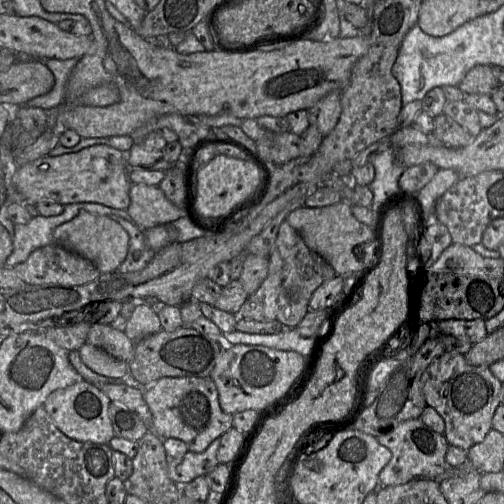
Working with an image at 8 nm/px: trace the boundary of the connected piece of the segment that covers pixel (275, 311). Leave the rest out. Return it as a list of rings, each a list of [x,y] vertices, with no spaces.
[[[285,220],[280,225],[269,256],[267,278],[255,293],[248,296],[235,315],[259,322],[279,321],[285,326],[296,328],[309,311],[308,304],[314,291],[336,275],[332,266],[311,250],[300,234]]]

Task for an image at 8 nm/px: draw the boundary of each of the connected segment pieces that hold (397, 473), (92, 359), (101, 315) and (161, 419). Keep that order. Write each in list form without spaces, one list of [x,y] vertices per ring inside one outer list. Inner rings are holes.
[[[420,418],[409,419],[396,427],[382,429],[377,440],[392,453],[391,460],[379,473],[379,481],[384,486],[402,485],[413,479],[433,479],[450,467],[445,460],[449,447],[445,436],[425,425]]]
[[[84,344],[78,353],[82,362],[97,374],[112,380],[125,380],[129,377],[128,362],[114,358],[102,349]]]
[[[93,302],[56,317],[58,327],[68,327],[80,322],[110,324],[119,314],[122,302]]]
[[[162,377],[149,387],[143,387],[144,399],[152,412],[151,430],[160,438],[177,438],[184,441],[188,450],[203,452],[217,438],[233,427],[233,415],[224,412],[219,403],[219,393],[211,377]]]

